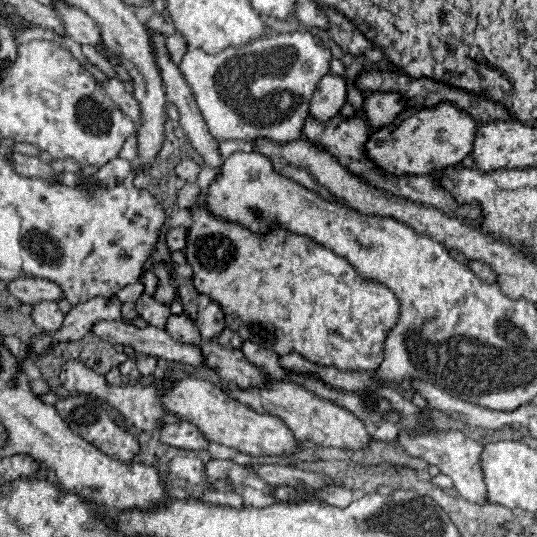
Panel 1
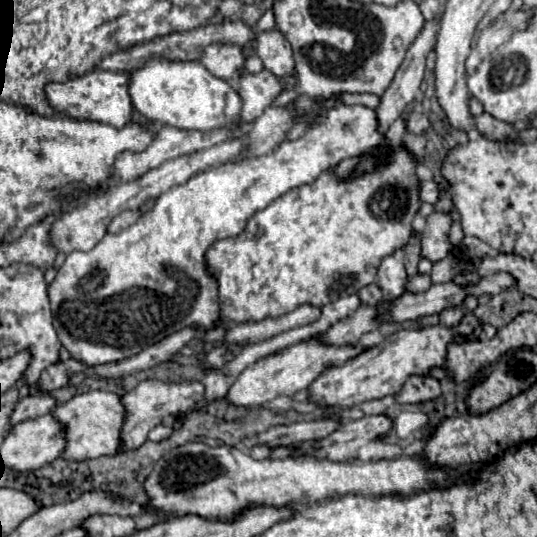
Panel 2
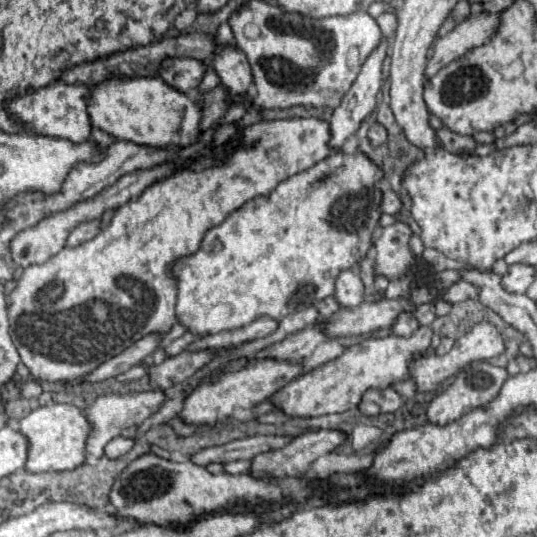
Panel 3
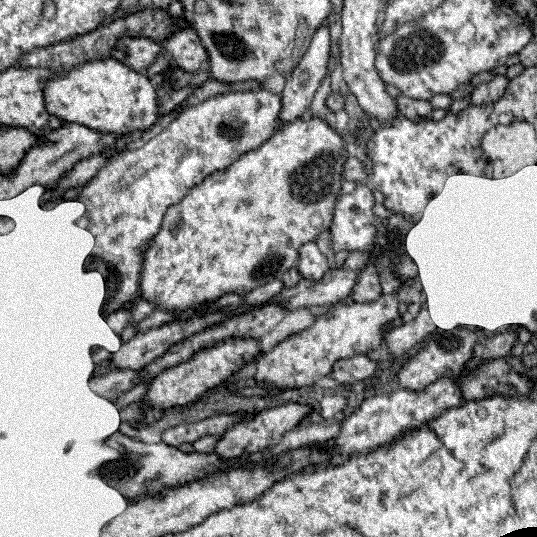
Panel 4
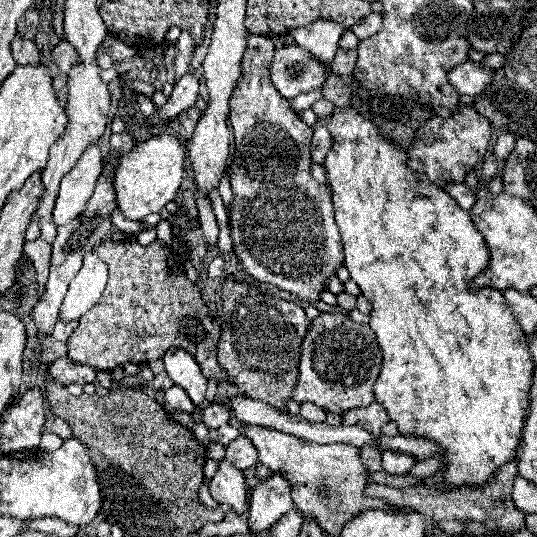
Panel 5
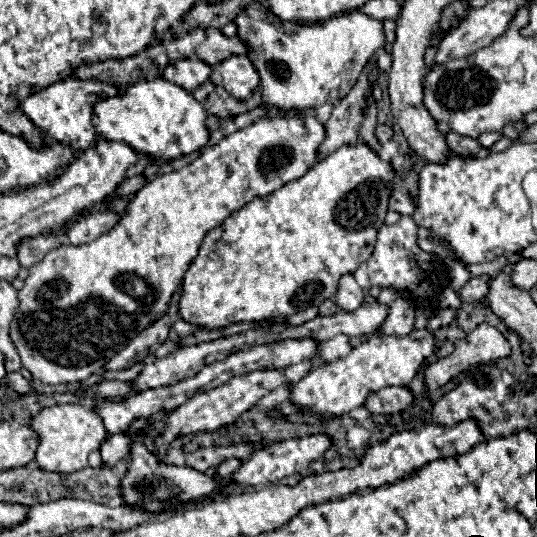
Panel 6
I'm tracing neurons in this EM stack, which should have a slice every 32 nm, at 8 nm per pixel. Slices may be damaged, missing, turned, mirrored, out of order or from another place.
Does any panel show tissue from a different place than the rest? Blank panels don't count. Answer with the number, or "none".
5

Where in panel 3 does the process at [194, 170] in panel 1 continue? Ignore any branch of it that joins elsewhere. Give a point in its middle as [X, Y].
[378, 136]

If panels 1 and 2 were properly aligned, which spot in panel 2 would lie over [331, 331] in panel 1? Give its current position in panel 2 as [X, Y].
[270, 283]

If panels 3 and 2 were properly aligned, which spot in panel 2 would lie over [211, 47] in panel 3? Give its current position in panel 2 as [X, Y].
[255, 34]

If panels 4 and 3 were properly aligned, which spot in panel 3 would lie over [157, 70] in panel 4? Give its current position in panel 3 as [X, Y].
[205, 92]

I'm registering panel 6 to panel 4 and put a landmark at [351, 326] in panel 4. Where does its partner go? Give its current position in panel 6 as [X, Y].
[384, 358]

